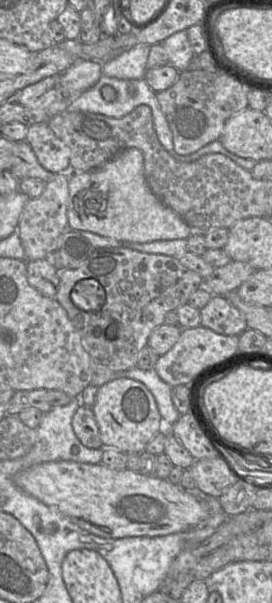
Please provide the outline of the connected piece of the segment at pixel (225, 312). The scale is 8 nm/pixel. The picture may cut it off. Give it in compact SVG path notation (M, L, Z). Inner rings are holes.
M213 295L200 315L200 325L219 334L239 336L248 328L242 312L223 295Z

